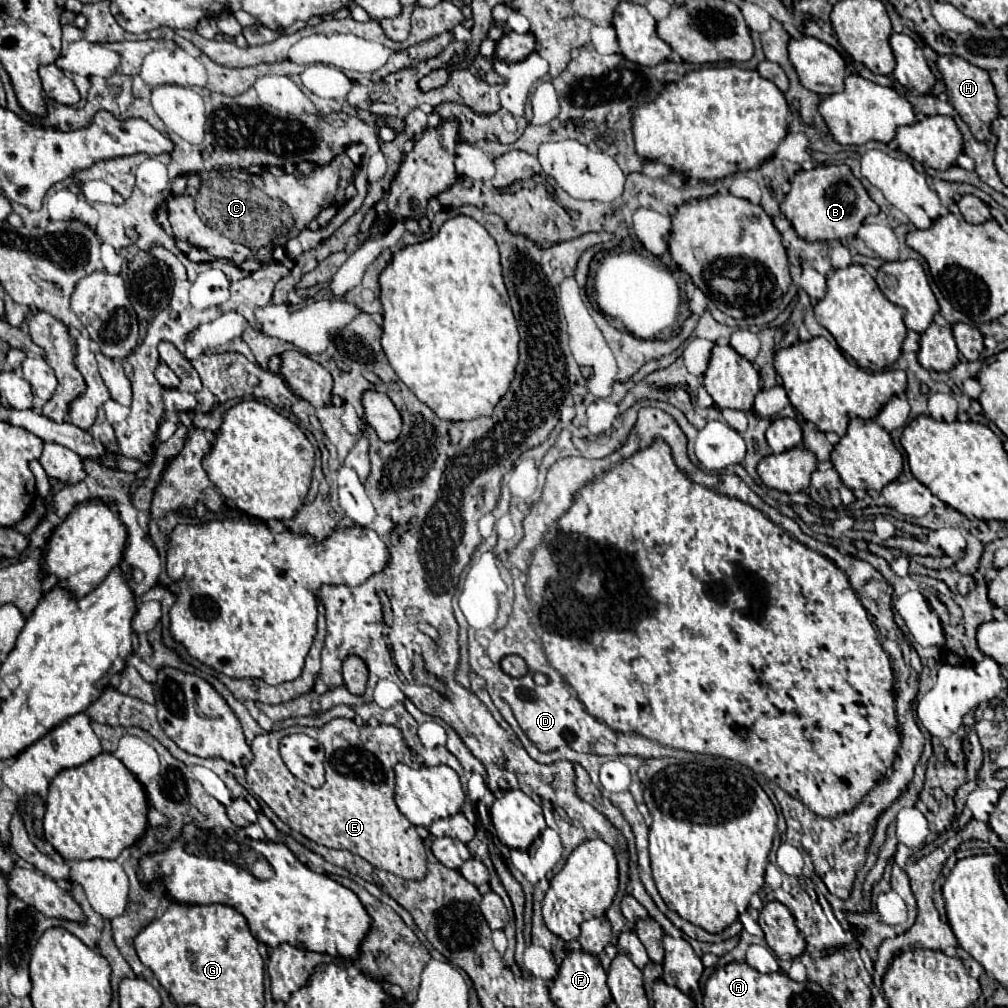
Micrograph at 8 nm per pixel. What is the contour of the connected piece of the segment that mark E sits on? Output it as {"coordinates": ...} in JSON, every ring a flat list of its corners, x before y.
{"coordinates":[[332,719,330,723,314,729,336,729,336,745,326,747,326,783,320,789,294,779,282,763,278,751,280,739,298,731,310,733,310,727,290,727,262,733,250,743,254,753,252,763,246,767,246,783,250,791,262,797,262,801,286,825,310,841,332,849,352,851,374,867,390,871,402,879,424,879,424,843,416,825,412,825,394,803,394,765,420,765,406,745,400,729,394,725,358,727,350,719]]}

